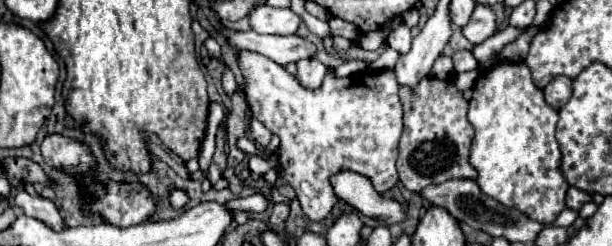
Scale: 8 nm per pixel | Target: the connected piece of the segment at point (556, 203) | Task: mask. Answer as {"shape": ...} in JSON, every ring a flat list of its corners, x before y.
{"shape":[[500,61,490,69,486,69,482,77,476,81,474,95,470,99,470,109,468,109,468,121,476,129,472,149,470,149,470,163,478,171,476,181,482,193,486,193,488,197,494,197,506,207,520,209,530,219,540,221,542,225,554,223,558,213,566,207,566,191,570,187,568,181,564,181,564,173,560,169,562,153,554,137,558,111,546,103,542,89,534,85,532,71,528,69,528,65,524,61,520,63]]}

